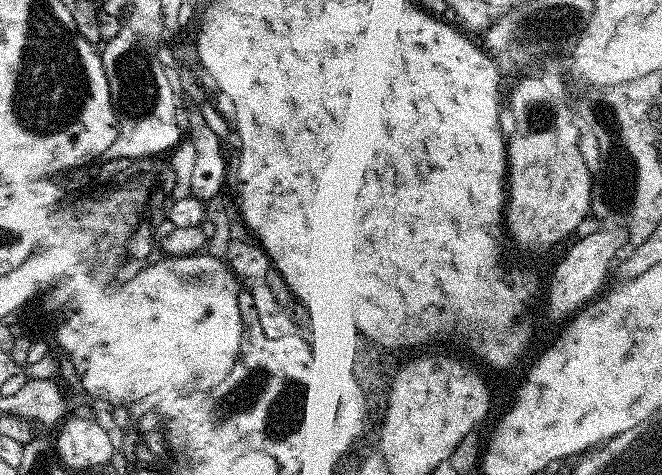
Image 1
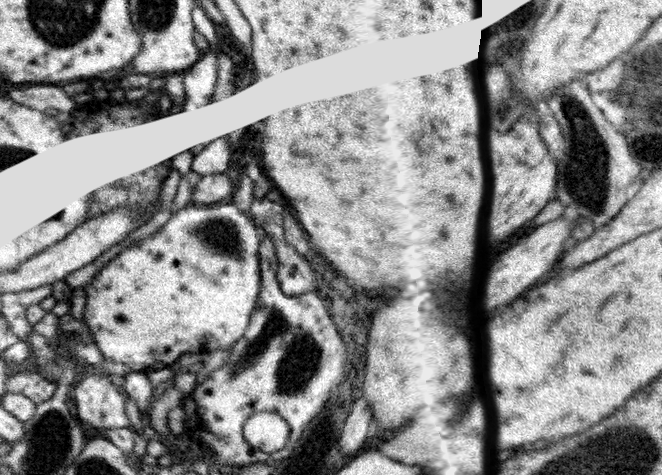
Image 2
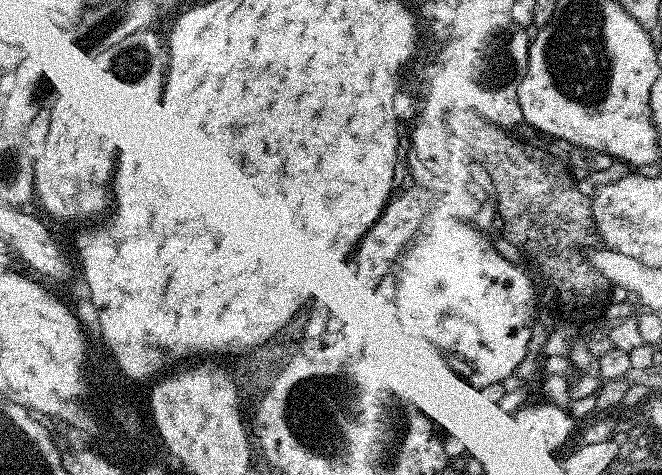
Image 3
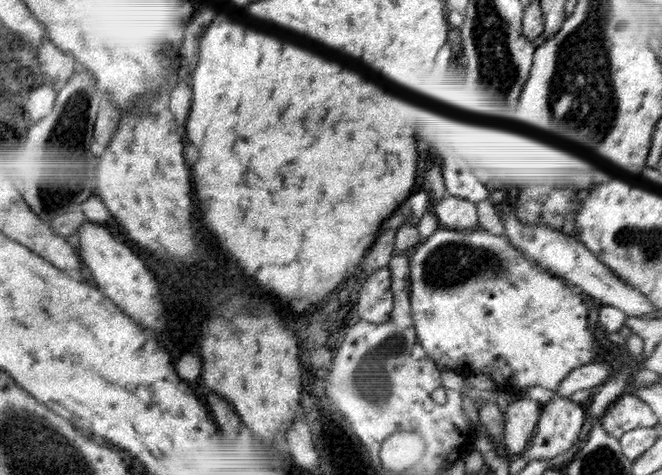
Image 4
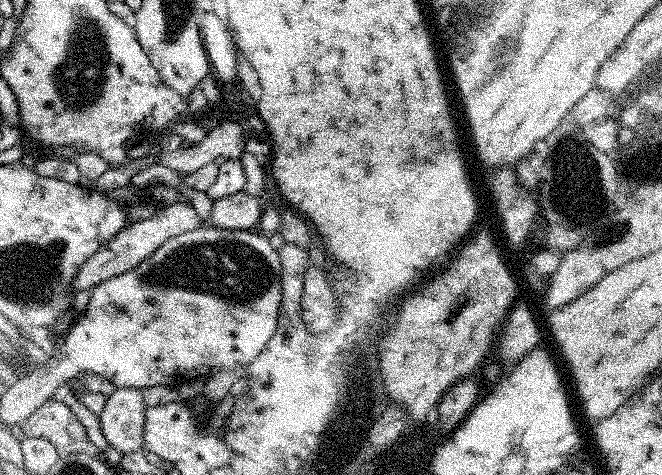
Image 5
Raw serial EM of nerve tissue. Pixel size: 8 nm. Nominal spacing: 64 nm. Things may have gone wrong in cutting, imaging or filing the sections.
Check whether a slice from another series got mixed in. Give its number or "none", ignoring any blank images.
none

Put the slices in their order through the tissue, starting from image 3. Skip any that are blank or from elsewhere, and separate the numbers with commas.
3, 1, 2, 4, 5

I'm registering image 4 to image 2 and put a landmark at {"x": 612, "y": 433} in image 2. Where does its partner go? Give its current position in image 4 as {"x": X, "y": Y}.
{"x": 30, "y": 409}

